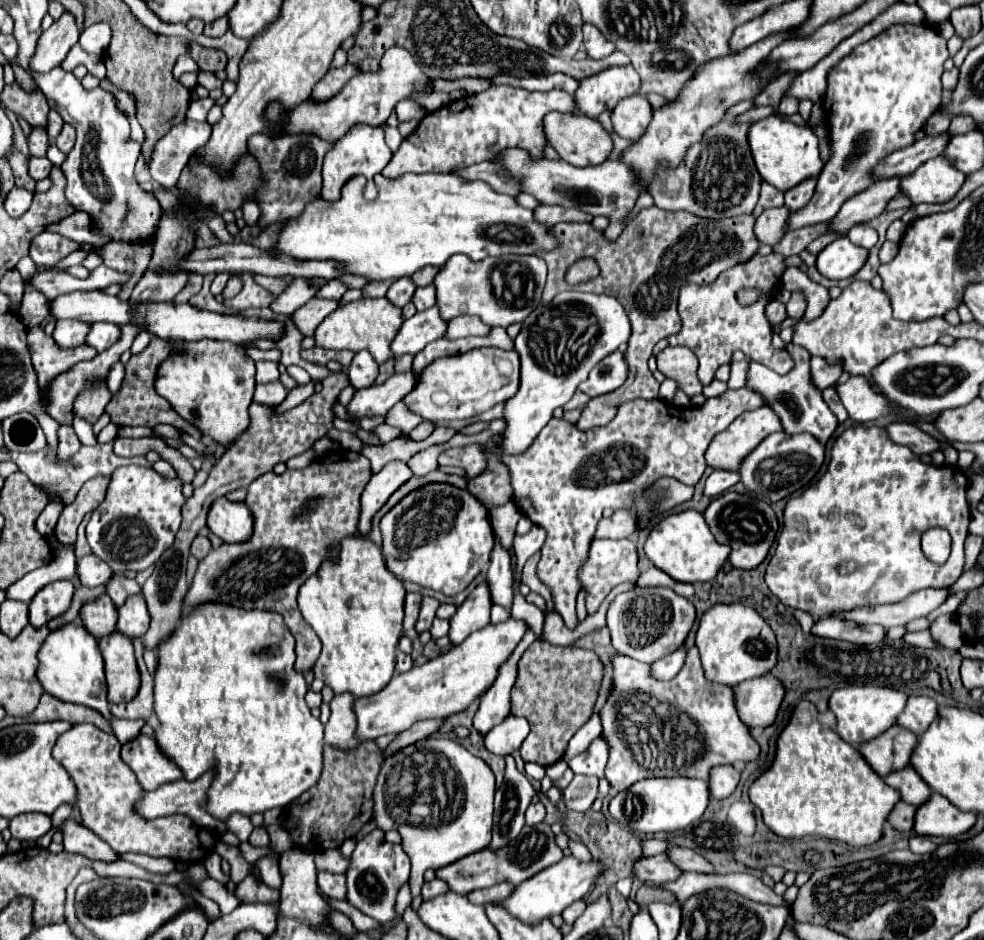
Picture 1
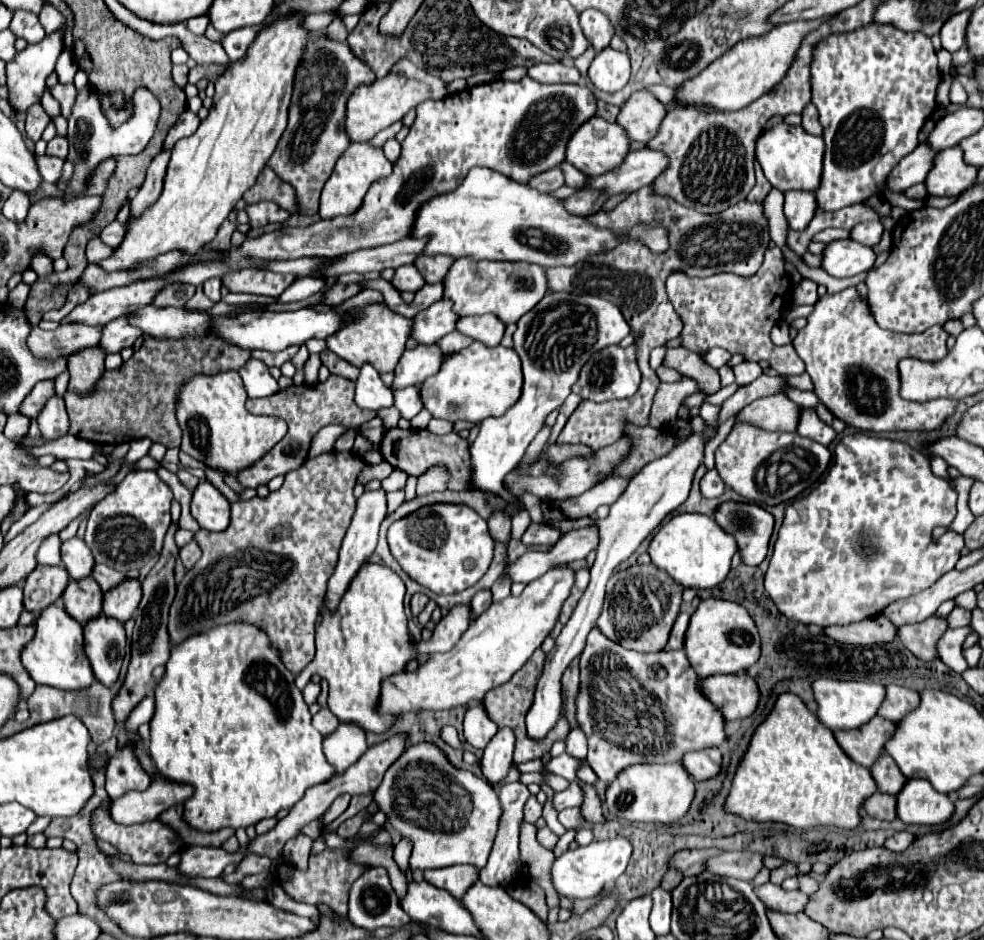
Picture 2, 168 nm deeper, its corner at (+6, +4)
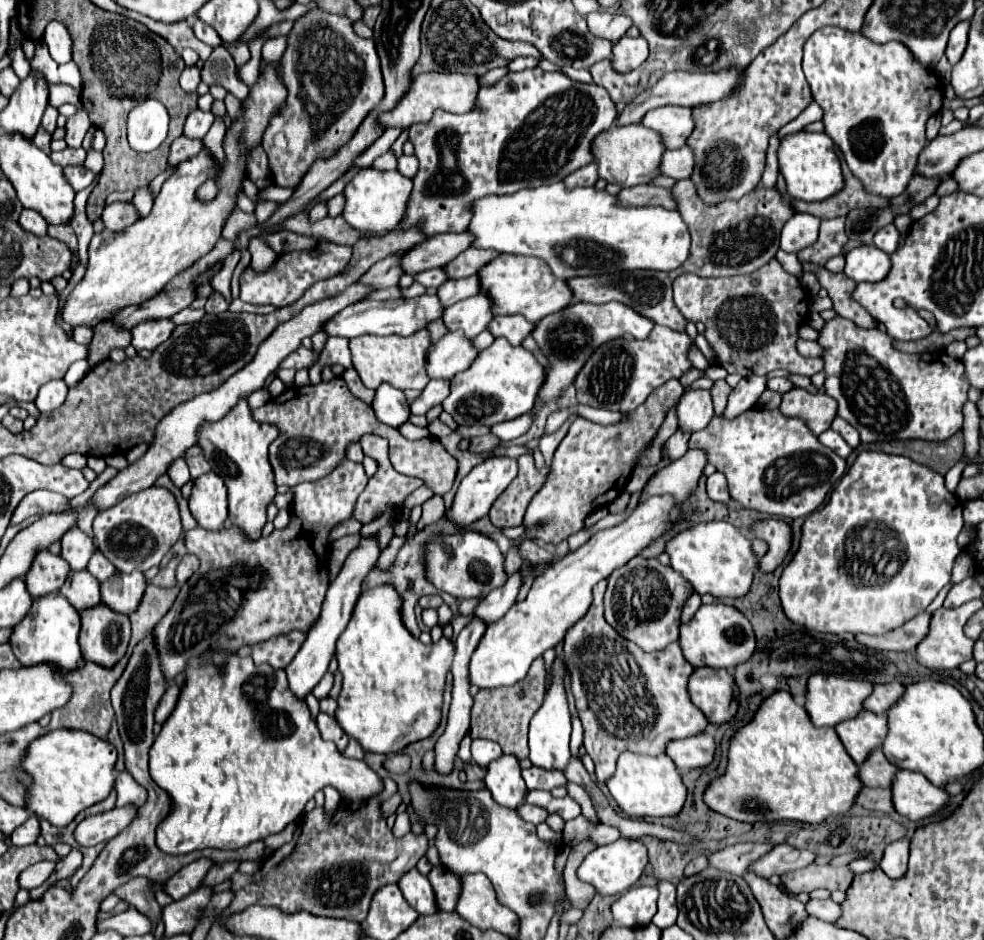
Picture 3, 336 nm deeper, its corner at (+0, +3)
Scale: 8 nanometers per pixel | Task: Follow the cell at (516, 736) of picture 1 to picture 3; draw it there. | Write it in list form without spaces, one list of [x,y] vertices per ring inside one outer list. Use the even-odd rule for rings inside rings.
[[[503,753],[499,759],[491,761],[487,767],[485,785],[499,805],[517,809],[521,805],[525,789],[527,789],[523,777],[521,777],[519,759],[515,755]]]

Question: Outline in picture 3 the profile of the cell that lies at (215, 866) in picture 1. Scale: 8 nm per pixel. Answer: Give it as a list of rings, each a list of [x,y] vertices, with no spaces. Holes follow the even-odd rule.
[[[127,805],[127,807],[115,807],[101,815],[85,817],[75,829],[75,839],[81,847],[91,847],[101,841],[109,841],[133,823],[137,811],[139,811],[137,807]]]

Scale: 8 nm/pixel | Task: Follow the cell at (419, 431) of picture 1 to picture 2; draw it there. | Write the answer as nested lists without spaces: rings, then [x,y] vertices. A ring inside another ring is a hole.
[[[431,420],[429,422],[429,426],[427,426],[431,432],[435,432],[435,434],[449,434],[449,432],[453,432],[453,422],[447,422],[447,420]]]

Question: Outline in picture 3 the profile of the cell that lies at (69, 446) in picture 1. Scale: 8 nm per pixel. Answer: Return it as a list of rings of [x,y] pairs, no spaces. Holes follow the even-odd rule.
[[[57,379],[53,383],[45,383],[37,395],[37,409],[43,413],[43,415],[51,415],[57,407],[63,405],[65,397],[67,397],[67,385],[63,379]]]

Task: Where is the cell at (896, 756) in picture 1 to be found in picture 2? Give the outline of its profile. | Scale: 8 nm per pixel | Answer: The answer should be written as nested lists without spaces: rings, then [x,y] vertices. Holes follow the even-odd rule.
[[[875,716],[871,718],[871,722],[865,722],[855,730],[837,730],[833,734],[843,752],[853,762],[869,768],[871,762],[875,762],[881,756],[883,746],[893,736],[893,732],[895,732],[895,722]]]

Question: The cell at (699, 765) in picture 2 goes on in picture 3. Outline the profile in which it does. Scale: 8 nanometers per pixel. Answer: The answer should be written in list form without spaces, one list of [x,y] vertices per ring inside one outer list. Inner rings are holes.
[[[705,731],[705,735],[695,735],[693,739],[679,739],[669,743],[667,755],[675,761],[681,773],[707,767],[715,757],[715,739],[711,731]]]

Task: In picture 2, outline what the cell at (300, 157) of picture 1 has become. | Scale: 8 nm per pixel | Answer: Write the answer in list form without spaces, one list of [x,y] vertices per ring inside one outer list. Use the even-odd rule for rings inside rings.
[[[317,34],[313,44],[303,48],[303,58],[299,62],[293,98],[289,106],[289,124],[273,152],[267,166],[287,184],[297,190],[301,204],[301,214],[317,214],[321,188],[331,176],[339,154],[347,150],[351,140],[343,130],[343,118],[347,108],[347,98],[357,86],[375,82],[373,70],[353,54],[347,42],[337,42],[325,34]]]

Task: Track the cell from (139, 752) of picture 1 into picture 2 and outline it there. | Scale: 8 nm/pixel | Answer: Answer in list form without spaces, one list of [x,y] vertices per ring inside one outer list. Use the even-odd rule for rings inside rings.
[[[131,748],[117,750],[107,766],[107,794],[111,800],[129,790],[147,790],[149,774],[141,768]]]

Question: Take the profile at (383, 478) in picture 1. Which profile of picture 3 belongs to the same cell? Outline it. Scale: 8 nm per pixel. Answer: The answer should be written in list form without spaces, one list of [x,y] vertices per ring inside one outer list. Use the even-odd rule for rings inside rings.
[[[369,535],[369,537],[361,537],[359,545],[349,553],[349,557],[345,559],[339,575],[331,581],[329,589],[327,589],[327,595],[325,595],[325,601],[323,601],[323,607],[321,607],[321,615],[317,617],[317,623],[311,627],[305,643],[301,645],[301,649],[297,651],[295,659],[285,667],[287,671],[287,679],[289,679],[289,687],[291,691],[303,699],[307,693],[313,691],[313,687],[321,681],[321,677],[327,673],[329,669],[329,663],[335,655],[335,645],[337,645],[337,639],[341,637],[341,633],[345,631],[349,619],[351,619],[351,613],[353,613],[353,607],[357,603],[357,597],[361,595],[361,585],[365,581],[365,577],[369,575],[369,571],[377,565],[377,559],[381,555],[381,547],[379,547],[379,541],[377,541],[377,535]]]

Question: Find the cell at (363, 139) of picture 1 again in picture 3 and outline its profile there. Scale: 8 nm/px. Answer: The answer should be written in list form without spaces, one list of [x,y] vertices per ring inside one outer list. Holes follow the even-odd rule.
[[[375,167],[359,169],[355,177],[345,185],[345,207],[341,217],[353,227],[363,231],[389,231],[395,229],[397,223],[403,219],[405,203],[409,199],[409,191],[413,189],[411,179],[401,175],[397,169],[381,171]]]

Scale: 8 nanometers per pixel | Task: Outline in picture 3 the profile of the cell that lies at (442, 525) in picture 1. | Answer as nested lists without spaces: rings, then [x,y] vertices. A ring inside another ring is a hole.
[[[463,531],[463,533],[447,533],[447,535],[433,535],[423,547],[423,565],[425,577],[433,583],[439,591],[453,595],[455,599],[469,599],[469,597],[485,597],[491,589],[501,587],[505,583],[503,571],[505,557],[501,555],[497,543],[479,531]]]

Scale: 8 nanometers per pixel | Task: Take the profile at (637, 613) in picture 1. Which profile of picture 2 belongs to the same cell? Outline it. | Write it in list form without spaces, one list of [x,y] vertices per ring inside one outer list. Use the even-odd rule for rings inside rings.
[[[633,564],[609,578],[597,626],[607,638],[619,642],[623,648],[659,652],[665,648],[671,626],[679,614],[681,594],[683,586],[675,584],[665,570],[659,570],[653,564]]]

